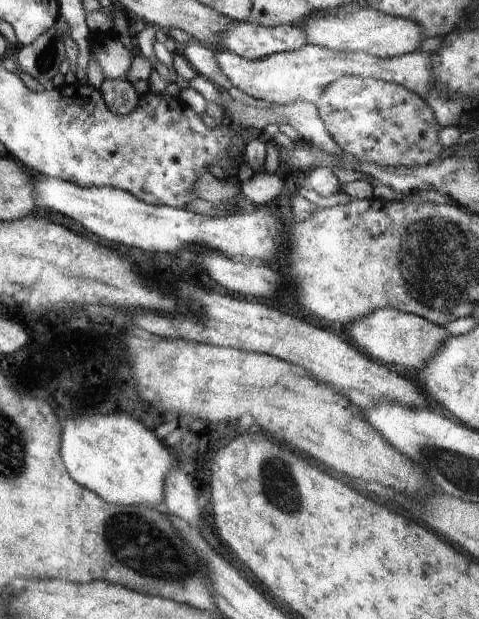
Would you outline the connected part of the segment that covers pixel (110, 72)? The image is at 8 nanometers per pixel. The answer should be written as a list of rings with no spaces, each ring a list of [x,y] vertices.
[[[90,32],[90,50],[91,56],[102,68],[104,79],[127,80],[126,72],[129,71],[134,55],[124,47],[116,34]]]

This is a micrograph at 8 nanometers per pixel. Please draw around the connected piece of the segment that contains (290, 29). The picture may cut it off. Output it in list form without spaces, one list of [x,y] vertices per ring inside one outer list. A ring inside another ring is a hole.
[[[231,22],[231,27],[221,35],[222,48],[244,57],[248,60],[263,59],[284,51],[298,51],[308,44],[304,31],[300,25],[280,25],[265,27],[262,25],[242,22]]]

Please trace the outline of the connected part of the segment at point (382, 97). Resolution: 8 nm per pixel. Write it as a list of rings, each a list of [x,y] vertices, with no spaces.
[[[344,75],[324,89],[315,105],[329,135],[346,155],[352,155],[359,162],[394,168],[421,167],[436,162],[434,160],[444,149],[438,141],[438,135],[444,127],[436,120],[431,106],[421,96],[399,84],[387,83],[382,79],[364,80],[356,75]]]

